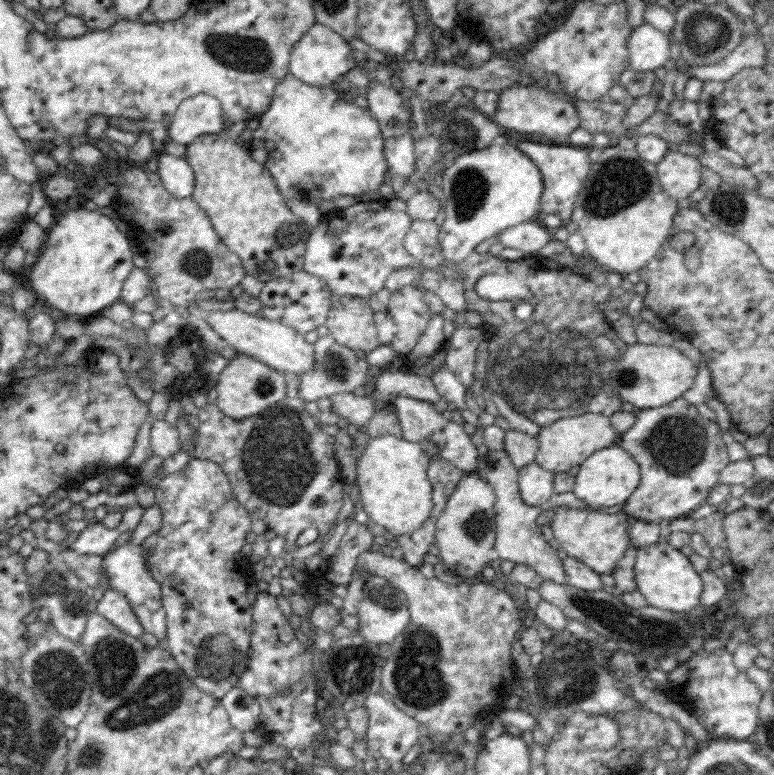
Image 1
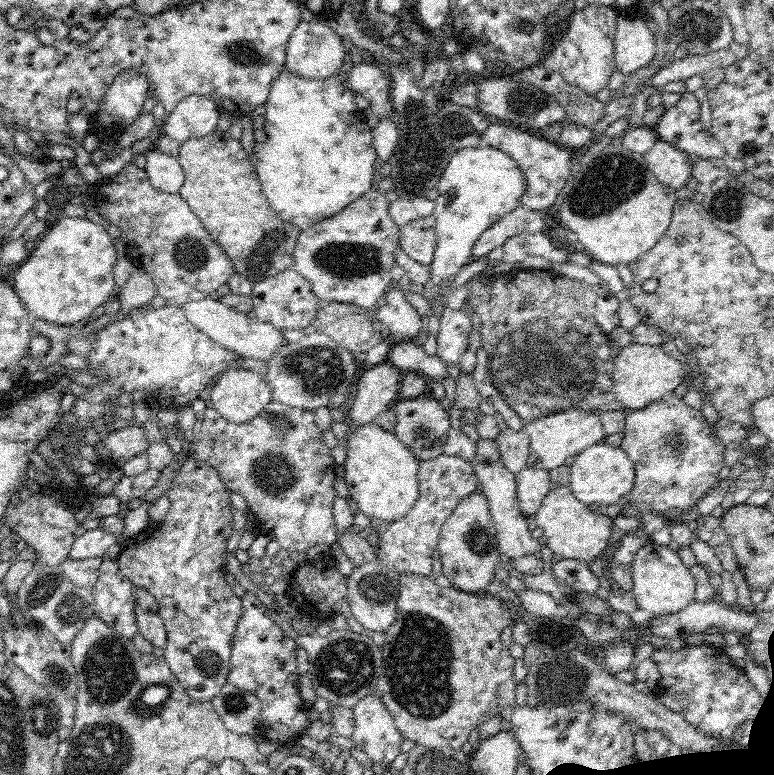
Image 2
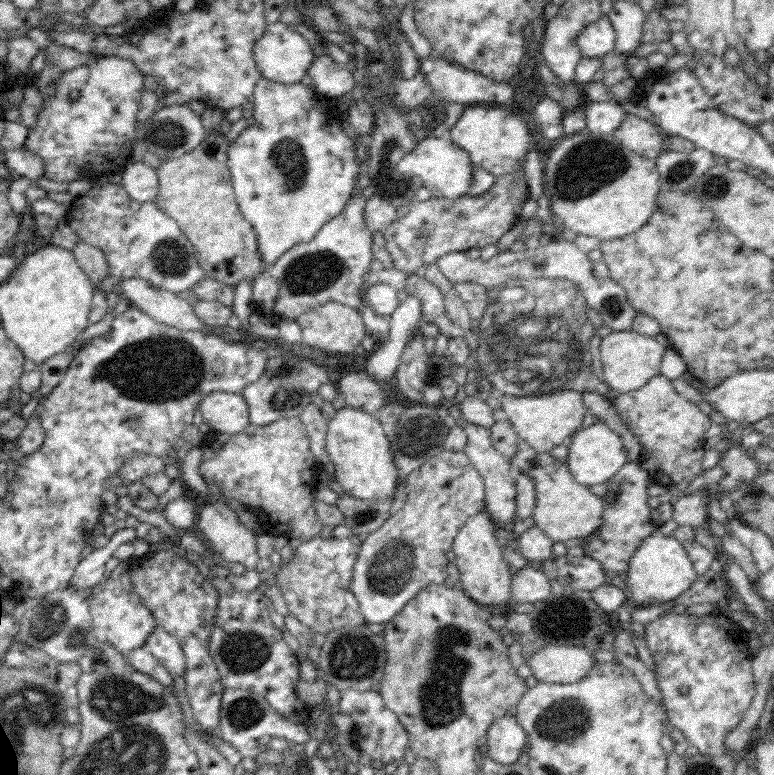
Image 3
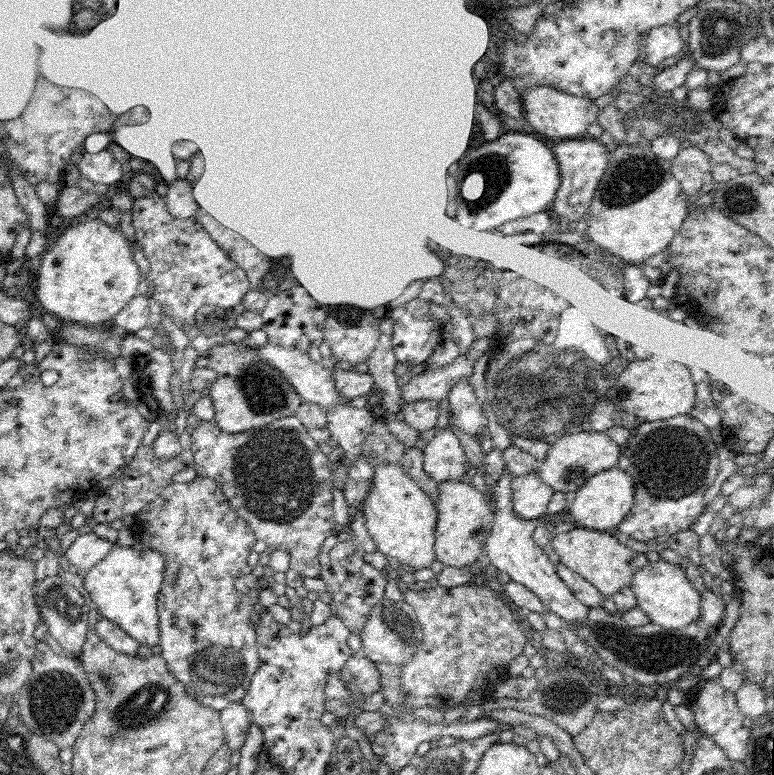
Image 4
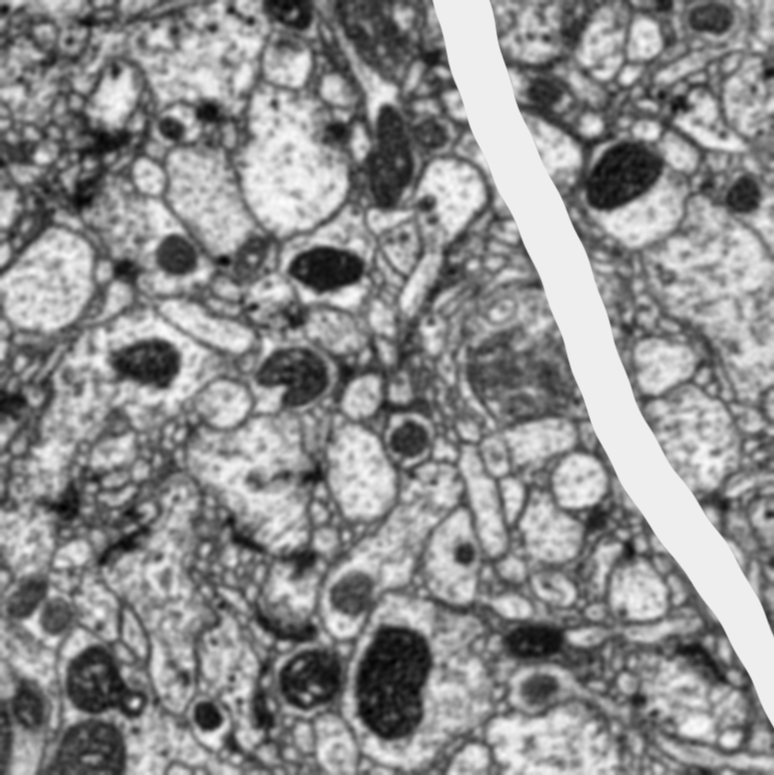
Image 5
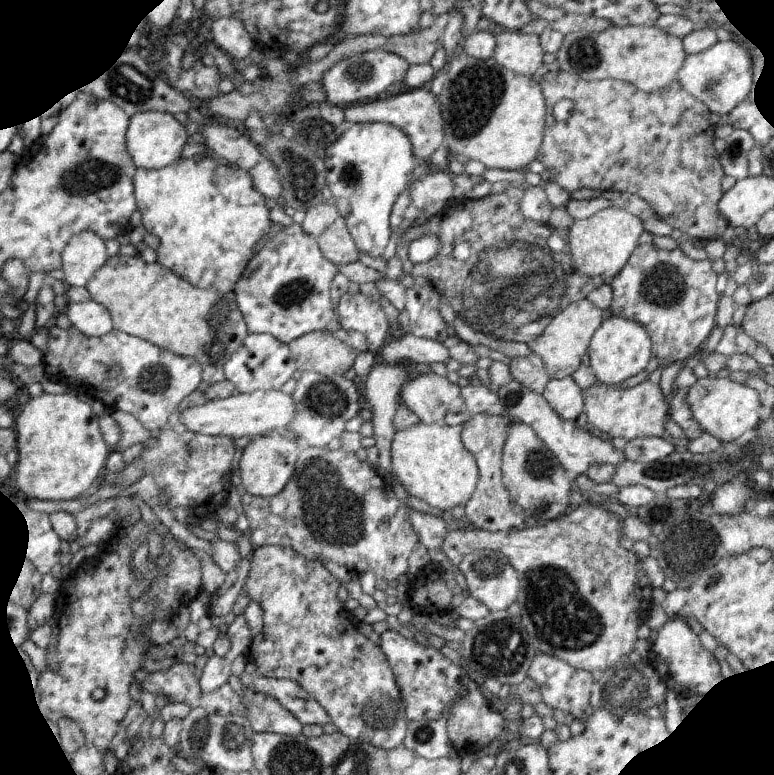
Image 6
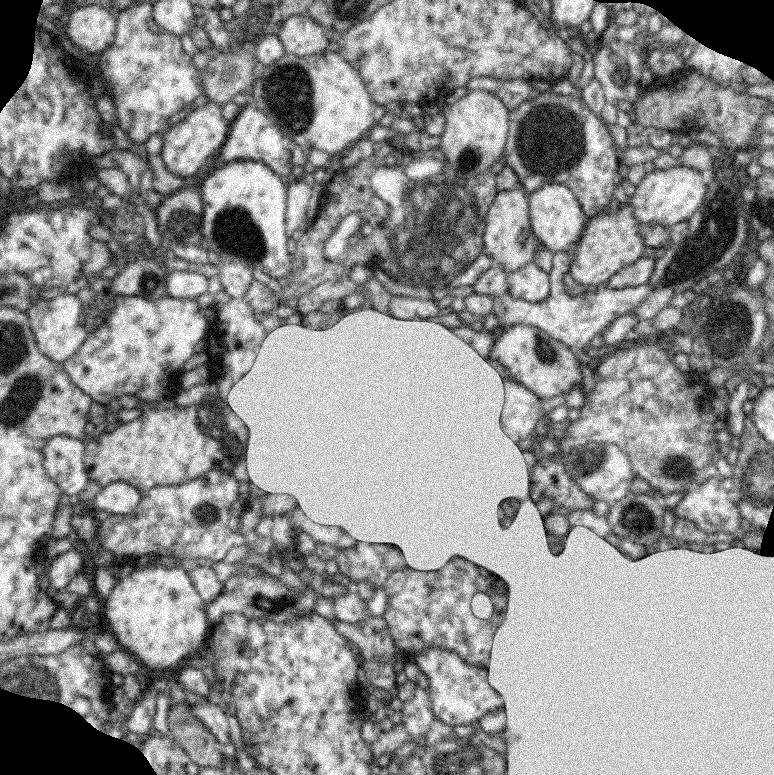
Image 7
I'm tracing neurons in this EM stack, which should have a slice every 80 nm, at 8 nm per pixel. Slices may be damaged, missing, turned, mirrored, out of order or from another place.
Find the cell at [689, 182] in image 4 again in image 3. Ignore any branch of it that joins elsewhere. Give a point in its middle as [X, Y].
[645, 139]

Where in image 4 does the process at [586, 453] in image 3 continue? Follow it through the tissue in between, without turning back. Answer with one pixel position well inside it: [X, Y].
[602, 504]

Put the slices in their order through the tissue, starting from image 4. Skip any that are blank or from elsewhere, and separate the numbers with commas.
4, 7, 1, 6, 2, 5, 3

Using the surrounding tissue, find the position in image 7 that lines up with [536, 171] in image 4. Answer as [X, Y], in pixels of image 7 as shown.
[248, 176]

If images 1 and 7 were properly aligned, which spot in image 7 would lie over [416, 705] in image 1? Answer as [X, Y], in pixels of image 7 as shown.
[693, 479]

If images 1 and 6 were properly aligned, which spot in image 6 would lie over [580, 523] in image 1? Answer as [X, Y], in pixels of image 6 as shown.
[622, 403]

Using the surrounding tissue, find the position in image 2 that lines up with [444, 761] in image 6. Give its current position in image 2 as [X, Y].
[242, 736]

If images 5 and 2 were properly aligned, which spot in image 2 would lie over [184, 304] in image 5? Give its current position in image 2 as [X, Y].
[194, 299]

